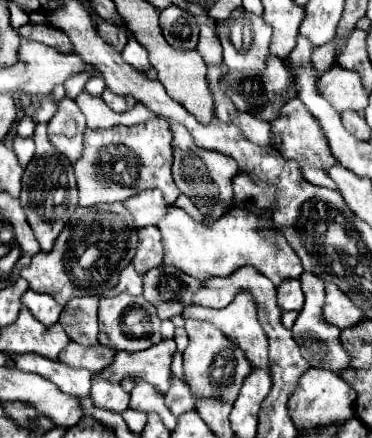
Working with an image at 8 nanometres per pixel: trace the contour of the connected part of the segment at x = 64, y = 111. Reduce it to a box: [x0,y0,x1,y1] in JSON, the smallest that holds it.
[48,98,86,162]

